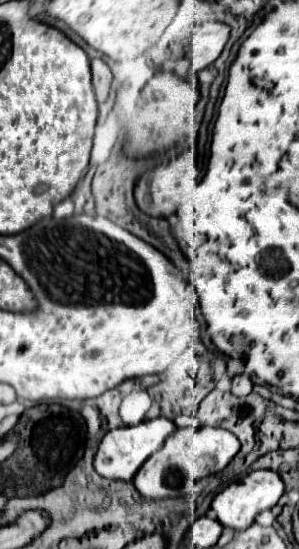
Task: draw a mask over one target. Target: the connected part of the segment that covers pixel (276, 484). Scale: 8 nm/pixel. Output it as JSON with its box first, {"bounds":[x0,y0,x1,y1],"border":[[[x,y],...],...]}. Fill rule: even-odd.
{"bounds":[211,470,283,530],"border":[[[255,470],[251,474],[247,474],[245,478],[241,480],[235,480],[231,482],[229,486],[225,486],[211,502],[211,508],[215,510],[217,514],[217,520],[227,526],[227,528],[233,528],[233,530],[245,530],[253,524],[255,516],[263,510],[271,510],[277,500],[281,498],[283,494],[283,482],[279,478],[277,472],[273,470]]]}

